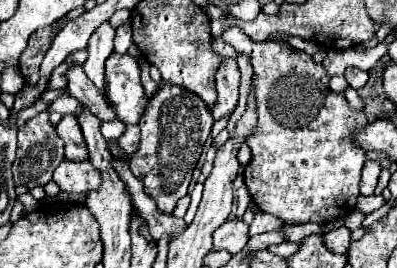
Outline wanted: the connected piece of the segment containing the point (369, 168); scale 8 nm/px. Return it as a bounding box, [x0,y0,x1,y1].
[361,160,381,196]

